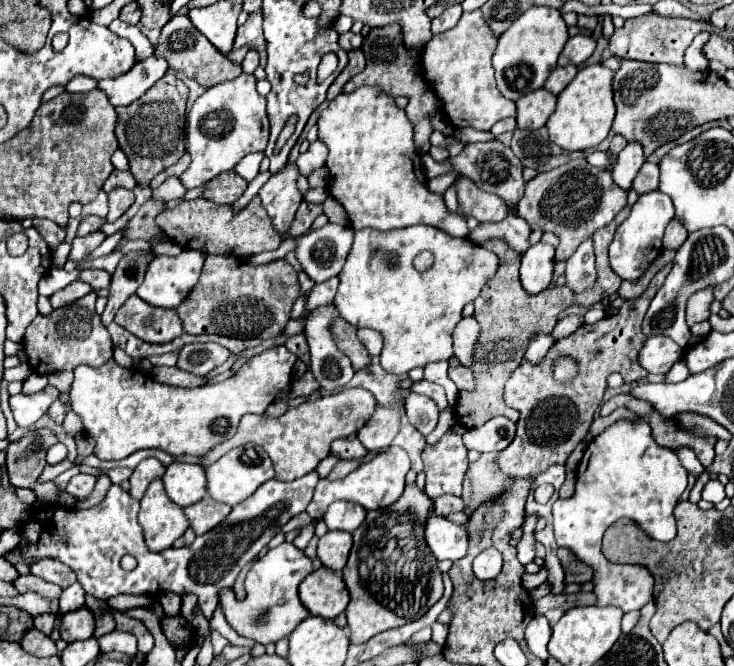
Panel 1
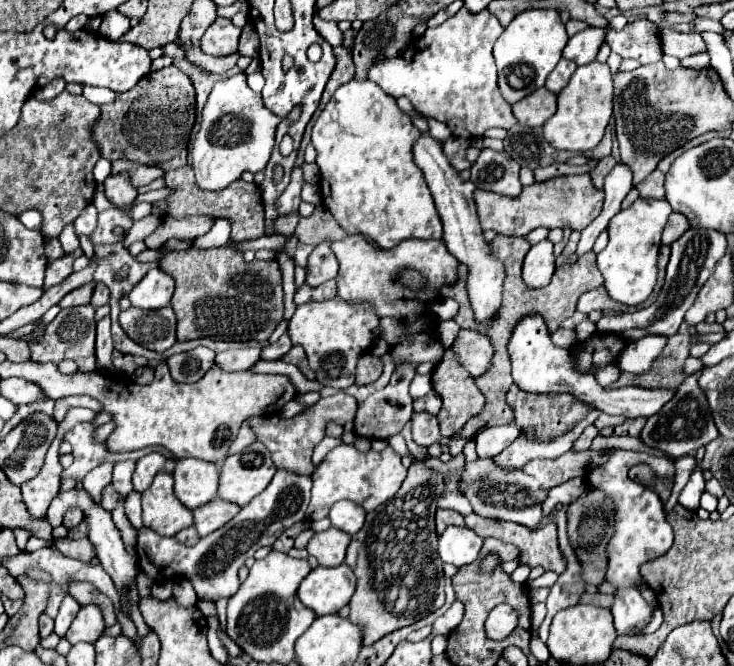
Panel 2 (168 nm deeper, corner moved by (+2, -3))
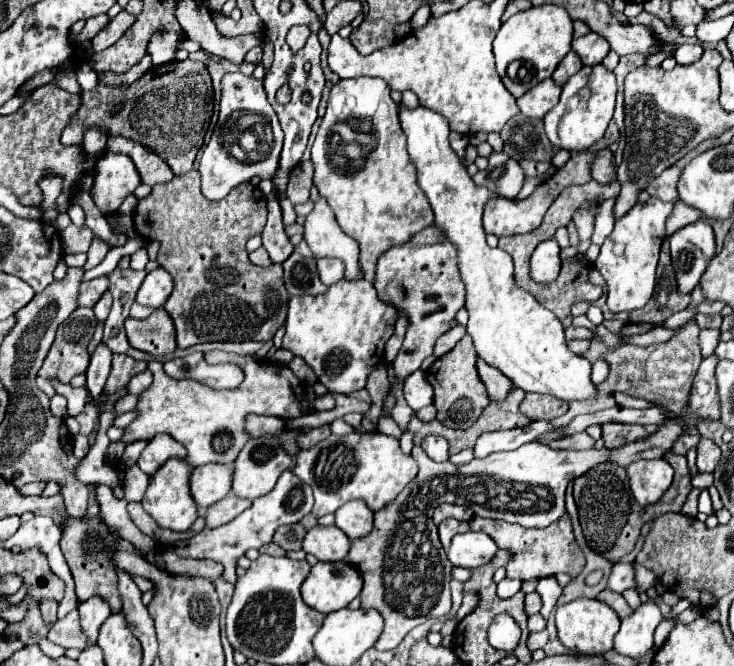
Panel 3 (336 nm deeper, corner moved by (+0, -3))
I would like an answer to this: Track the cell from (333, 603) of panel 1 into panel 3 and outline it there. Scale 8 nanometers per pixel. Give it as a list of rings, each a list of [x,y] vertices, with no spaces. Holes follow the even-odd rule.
[[[347,561],[317,563],[301,585],[303,601],[319,613],[331,613],[347,607],[359,593],[361,573]]]

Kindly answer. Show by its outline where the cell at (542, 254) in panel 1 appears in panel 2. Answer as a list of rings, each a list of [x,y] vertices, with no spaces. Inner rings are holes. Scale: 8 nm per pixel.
[[[541,241],[533,245],[523,263],[523,283],[529,289],[547,287],[555,273],[555,257],[553,257],[553,243]]]

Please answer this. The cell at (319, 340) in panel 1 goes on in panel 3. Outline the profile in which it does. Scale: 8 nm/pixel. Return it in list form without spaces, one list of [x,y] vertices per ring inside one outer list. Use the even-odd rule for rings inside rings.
[[[341,279],[321,295],[289,299],[283,349],[303,357],[327,391],[347,395],[363,389],[371,369],[385,361],[383,349],[395,323],[397,311],[377,299],[369,281]]]

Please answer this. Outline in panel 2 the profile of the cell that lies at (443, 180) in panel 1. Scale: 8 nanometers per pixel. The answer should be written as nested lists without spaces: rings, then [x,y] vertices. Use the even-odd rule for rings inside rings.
[[[449,137],[445,143],[443,143],[443,153],[447,155],[449,163],[455,167],[455,169],[469,169],[471,163],[465,159],[465,149],[469,147],[469,139],[457,139],[457,137]]]

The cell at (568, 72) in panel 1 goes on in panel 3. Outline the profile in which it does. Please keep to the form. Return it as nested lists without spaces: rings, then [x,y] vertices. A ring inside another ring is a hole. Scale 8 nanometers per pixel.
[[[569,51],[569,53],[565,55],[565,59],[559,63],[559,67],[555,69],[553,81],[555,81],[557,85],[563,85],[563,83],[565,83],[571,75],[575,75],[581,67],[583,67],[583,63],[581,63],[579,55],[577,55],[575,51]]]

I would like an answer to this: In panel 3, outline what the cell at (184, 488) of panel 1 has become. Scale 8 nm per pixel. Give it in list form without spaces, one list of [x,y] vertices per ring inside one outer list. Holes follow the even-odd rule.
[[[207,463],[195,467],[191,473],[191,495],[201,509],[217,503],[231,491],[233,467]]]

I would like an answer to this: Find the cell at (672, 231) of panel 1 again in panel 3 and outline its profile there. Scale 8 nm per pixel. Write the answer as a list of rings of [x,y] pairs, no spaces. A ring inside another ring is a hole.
[[[677,201],[675,207],[673,207],[671,217],[667,219],[667,235],[675,233],[677,229],[681,229],[681,227],[685,227],[689,223],[695,223],[697,219],[701,219],[697,209],[691,209],[689,205],[683,205],[683,201]]]

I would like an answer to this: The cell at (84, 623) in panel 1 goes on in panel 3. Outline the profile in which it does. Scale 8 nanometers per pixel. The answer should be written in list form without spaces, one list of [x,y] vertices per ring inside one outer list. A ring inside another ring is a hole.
[[[91,597],[91,599],[83,601],[83,603],[79,603],[79,615],[81,615],[81,627],[83,627],[85,635],[89,637],[91,645],[95,645],[99,627],[111,615],[107,601],[103,601],[101,597]]]

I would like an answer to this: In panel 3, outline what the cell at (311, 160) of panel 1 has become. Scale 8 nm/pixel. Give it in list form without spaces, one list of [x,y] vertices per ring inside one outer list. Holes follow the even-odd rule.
[[[317,199],[313,211],[305,219],[303,239],[317,257],[337,257],[345,263],[345,279],[361,279],[359,273],[359,245],[347,237],[325,199]]]

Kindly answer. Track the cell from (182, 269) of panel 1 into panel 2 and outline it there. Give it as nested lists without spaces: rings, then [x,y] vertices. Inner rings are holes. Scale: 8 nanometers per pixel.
[[[153,267],[131,289],[129,301],[131,301],[133,307],[159,309],[159,307],[167,307],[169,305],[173,291],[175,291],[173,277],[169,273],[165,273],[163,269],[159,269],[159,267]]]

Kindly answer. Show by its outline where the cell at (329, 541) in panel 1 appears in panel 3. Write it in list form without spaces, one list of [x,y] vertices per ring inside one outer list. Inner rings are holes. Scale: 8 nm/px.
[[[335,525],[331,527],[313,527],[307,531],[303,541],[303,551],[315,555],[319,561],[339,561],[349,553],[349,537]]]

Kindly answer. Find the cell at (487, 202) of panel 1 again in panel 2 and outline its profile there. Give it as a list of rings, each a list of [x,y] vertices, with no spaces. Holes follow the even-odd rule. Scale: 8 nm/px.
[[[583,173],[583,175],[561,175],[547,179],[543,183],[533,183],[529,187],[523,187],[521,195],[515,199],[477,189],[475,205],[483,229],[493,229],[499,235],[523,237],[537,227],[547,227],[547,229],[569,227],[573,231],[583,231],[601,213],[603,197],[605,197],[603,189],[597,189],[591,183],[591,177]]]

